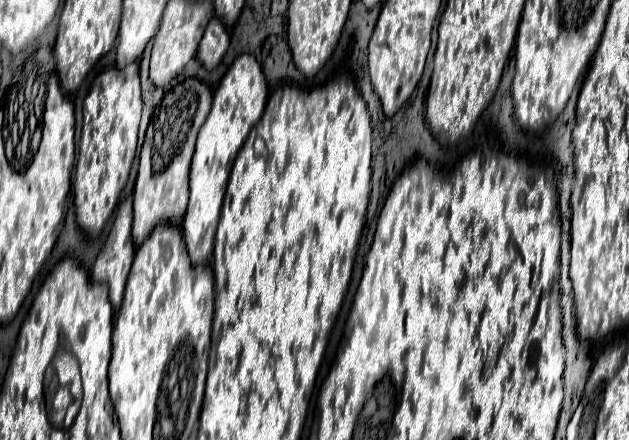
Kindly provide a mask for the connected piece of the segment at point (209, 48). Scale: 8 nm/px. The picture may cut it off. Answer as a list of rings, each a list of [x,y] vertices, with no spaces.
[[[213,18],[203,34],[201,44],[199,44],[197,60],[207,70],[213,70],[221,62],[223,54],[227,52],[227,46],[229,46],[229,34],[225,30],[225,24],[219,18]]]

